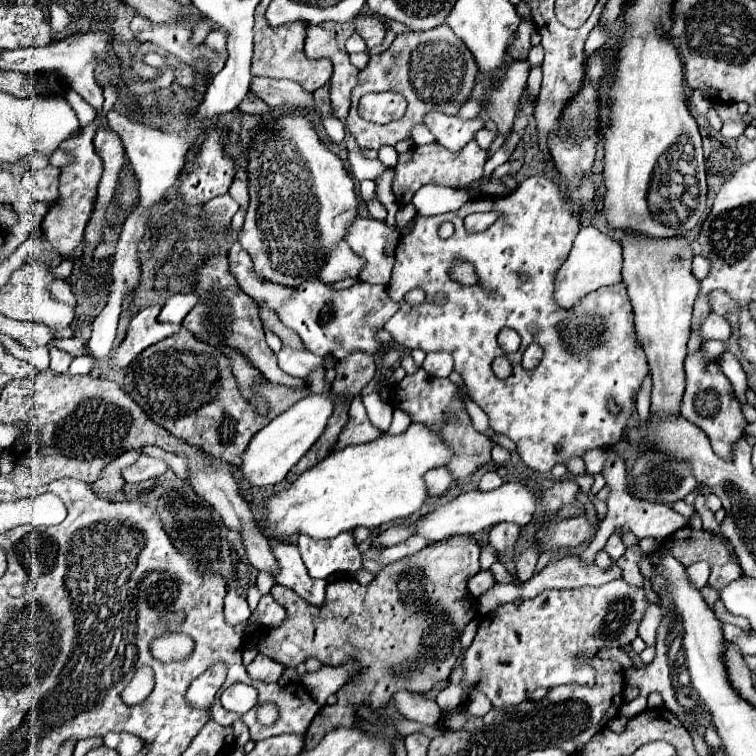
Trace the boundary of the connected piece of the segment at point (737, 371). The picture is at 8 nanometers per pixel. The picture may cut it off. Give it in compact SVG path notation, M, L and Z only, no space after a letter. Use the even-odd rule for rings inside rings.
M724 352L719 359L722 372L730 380L735 396L742 403L747 403L745 391L748 389L747 376L738 359L729 352Z

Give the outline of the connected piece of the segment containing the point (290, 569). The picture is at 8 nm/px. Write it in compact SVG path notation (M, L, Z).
M272 542L270 546L280 566L280 572L276 574L276 582L294 590L306 602L320 606L324 602L328 580L312 580L308 576L308 570L300 558L298 546L286 544L286 542Z

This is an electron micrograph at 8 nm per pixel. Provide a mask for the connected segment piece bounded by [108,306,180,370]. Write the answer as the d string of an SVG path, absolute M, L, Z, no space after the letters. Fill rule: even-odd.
M150 306L144 308L142 312L138 312L128 326L128 334L122 340L122 344L118 346L116 354L108 360L110 368L122 370L126 368L142 350L146 350L148 346L176 334L180 330L180 324L170 324L170 322L160 322L158 314L160 314L160 306Z

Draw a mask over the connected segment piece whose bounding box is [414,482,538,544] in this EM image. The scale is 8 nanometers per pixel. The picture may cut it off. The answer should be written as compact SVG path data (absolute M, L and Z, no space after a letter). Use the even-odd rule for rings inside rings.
M504 482L500 488L496 488L492 492L460 494L454 500L424 514L416 522L414 534L420 534L430 544L434 544L438 540L446 540L456 534L476 534L476 532L482 532L482 530L486 530L494 524L500 524L500 522L514 522L518 526L524 526L534 518L536 508L538 508L538 496L530 486L526 486L522 482Z

